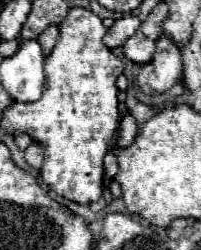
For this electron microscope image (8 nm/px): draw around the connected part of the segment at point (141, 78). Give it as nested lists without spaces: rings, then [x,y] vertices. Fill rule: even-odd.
[[[162,36],[156,42],[154,58],[142,66],[136,82],[144,94],[156,96],[168,92],[180,80],[182,80],[180,48],[168,36]]]

